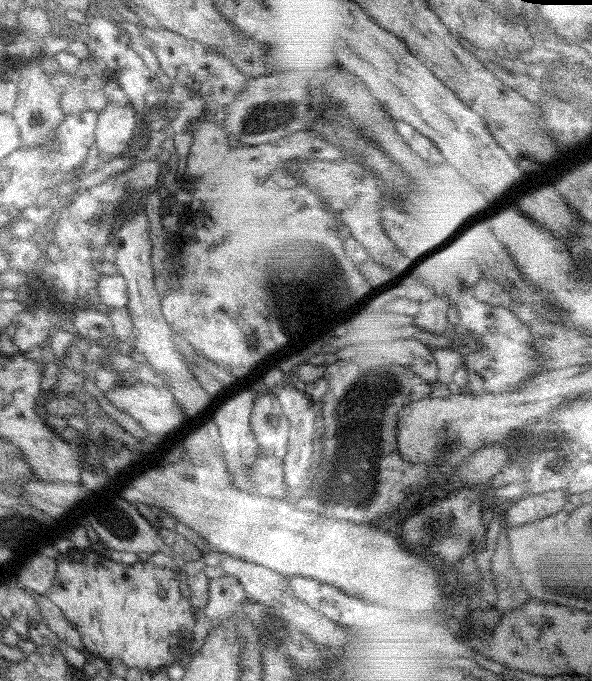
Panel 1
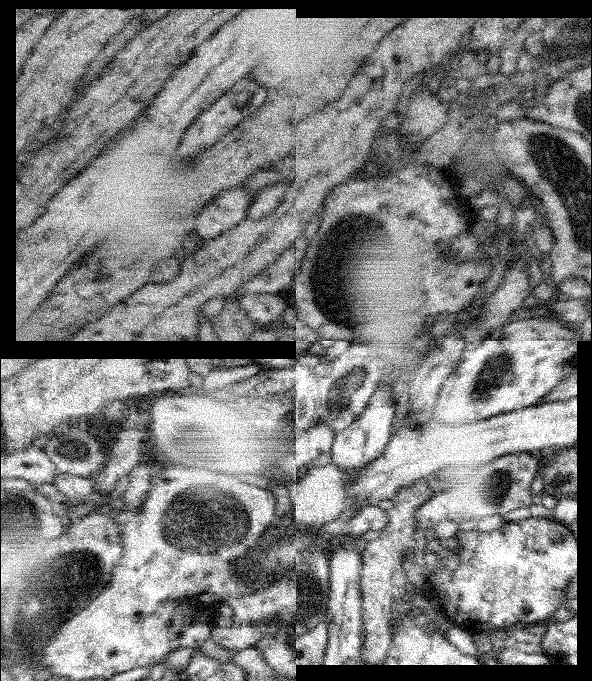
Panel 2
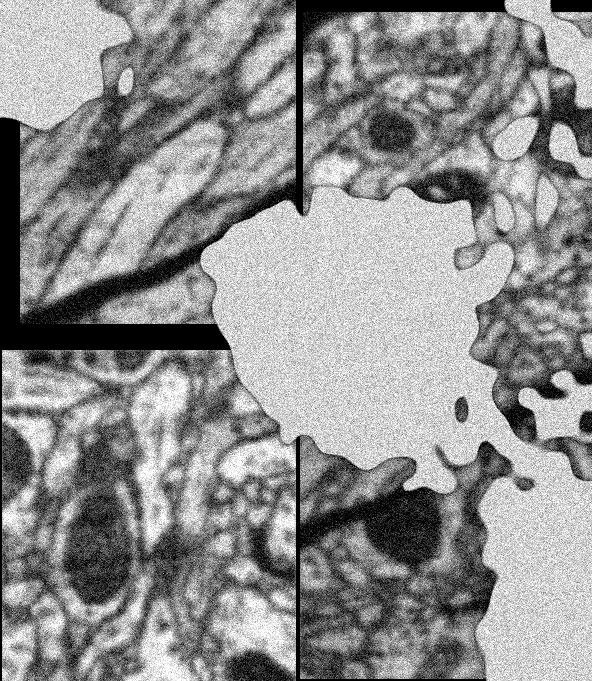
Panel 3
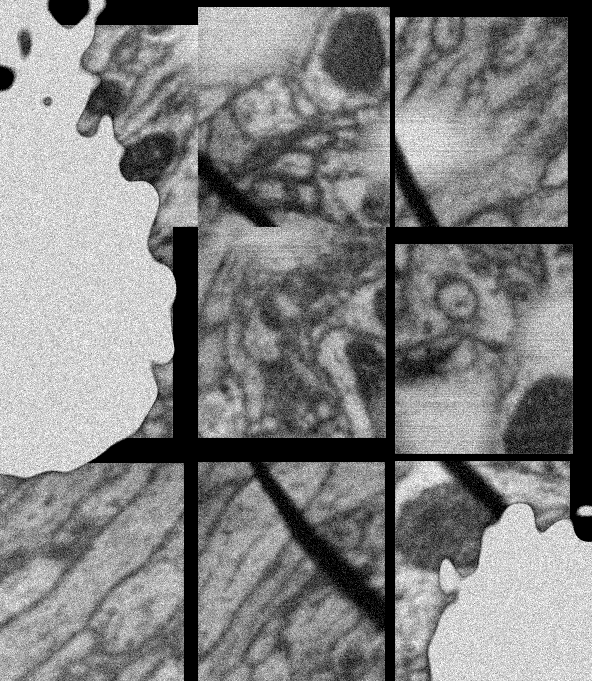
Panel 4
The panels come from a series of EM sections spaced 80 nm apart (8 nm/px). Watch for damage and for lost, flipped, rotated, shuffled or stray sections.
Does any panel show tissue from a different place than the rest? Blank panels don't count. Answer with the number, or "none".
none

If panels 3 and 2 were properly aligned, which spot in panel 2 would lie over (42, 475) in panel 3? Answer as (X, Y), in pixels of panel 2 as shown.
(264, 539)

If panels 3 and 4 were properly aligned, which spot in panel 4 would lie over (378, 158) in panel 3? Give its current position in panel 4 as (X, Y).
(87, 128)

